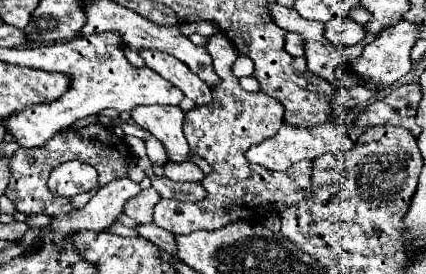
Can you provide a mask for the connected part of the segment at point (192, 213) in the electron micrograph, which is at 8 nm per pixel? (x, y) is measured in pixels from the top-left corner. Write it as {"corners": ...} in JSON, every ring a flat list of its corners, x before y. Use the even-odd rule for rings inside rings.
{"corners":[[222,33,210,37,206,49,214,59,214,73,220,77,220,85,212,89,212,103,210,105,196,105,192,111,184,115,184,135,190,145,190,153,206,159,214,173,202,179,208,197,204,201,170,201,160,199,154,207,154,223,166,229,172,235,188,235,196,229,218,229,232,221,248,219,250,213,280,213,284,207,290,207,306,195,310,195,310,175,312,175,312,161,300,161,296,167,290,167,286,173,268,171,260,165,250,163,244,157,244,151,250,145,256,145,270,135,276,135,278,127,282,125,284,107,278,99,258,93,248,93,240,87,238,79,232,73,232,63,238,57,238,51]]}

